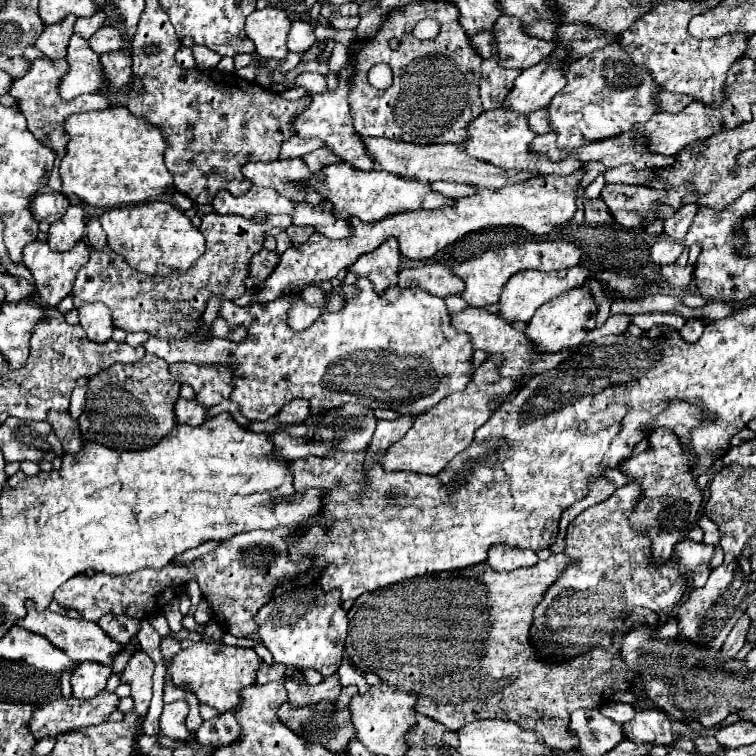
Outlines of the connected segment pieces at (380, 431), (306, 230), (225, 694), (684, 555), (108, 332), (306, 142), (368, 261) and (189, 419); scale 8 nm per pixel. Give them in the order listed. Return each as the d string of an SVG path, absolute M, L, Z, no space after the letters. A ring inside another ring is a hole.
M411 415L400 416L394 421L379 420L372 441L366 450L364 469L367 472L372 466L374 457L381 451L386 450L392 444L404 437L408 429L412 427L415 417Z
M290 225L286 229L286 233L288 233L288 237L290 237L290 241L292 241L294 247L302 247L308 241L308 237L314 233L314 229L312 227L296 227L296 225Z
M192 643L188 649L182 649L172 661L166 663L168 677L176 687L190 687L200 703L214 707L216 711L224 713L236 709L240 705L240 691L250 687L256 681L256 671L260 669L262 659L256 655L254 649L248 647L230 647L222 643Z
M680 541L676 545L676 557L678 561L688 569L688 571L694 571L698 565L706 565L710 567L710 559L712 559L712 553L714 553L714 547L710 545L704 545L704 543L694 543L694 541Z
M104 303L84 305L80 307L78 315L80 315L80 327L86 331L90 341L104 343L112 337L112 331L114 331L112 313Z
M294 135L280 147L280 159L304 157L320 147L324 147L324 141L320 141L320 139L300 139L298 135Z
M396 239L384 241L380 249L374 249L370 255L360 257L350 267L350 271L356 273L356 277L370 279L376 293L394 287L398 283L398 271L400 271L400 251Z
M178 399L176 403L176 417L178 423L186 423L186 425L202 425L206 421L206 413L208 407L204 407L198 399Z

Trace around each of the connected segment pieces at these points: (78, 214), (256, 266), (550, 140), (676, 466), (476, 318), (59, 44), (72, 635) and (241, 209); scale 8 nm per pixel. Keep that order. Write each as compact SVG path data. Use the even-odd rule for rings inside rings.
M70 205L64 217L50 225L48 229L48 245L52 251L68 251L82 237L86 229L86 211L82 205Z
M262 249L260 253L256 253L256 257L252 257L252 265L250 265L250 277L254 279L254 283L262 283L268 279L268 275L274 271L274 267L278 265L278 253L276 251L266 251Z
M546 133L546 135L538 135L536 141L532 143L532 149L534 153L540 153L540 155L546 155L548 159L552 161L560 161L564 159L568 153L560 147L556 147L556 133Z
M660 427L648 439L652 449L628 459L622 465L622 471L628 471L636 483L646 487L646 495L636 503L636 509L632 511L632 527L636 533L646 533L646 537L652 541L652 549L658 561L668 559L674 553L678 539L686 539L690 529L696 525L704 491L698 487L696 477L690 471L690 463L684 457L682 443L672 429Z
M468 307L466 311L450 315L450 317L452 317L452 327L456 327L456 329L460 329L460 331L464 331L472 337L474 349L488 351L490 355L502 353L506 357L506 363L500 367L500 373L504 377L510 377L510 379L516 379L516 381L522 381L522 379L534 377L534 375L542 375L544 371L550 371L550 369L558 367L572 353L576 353L576 349L564 349L560 353L538 353L524 331L516 331L510 323L500 321L500 317L496 317L494 313L488 313L486 309Z
M66 17L64 23L46 25L44 33L36 41L36 47L50 59L66 57L66 47L74 33L74 23L76 23L76 17Z
M28 605L28 615L24 619L20 619L18 625L24 627L26 631L32 631L32 633L38 633L38 635L46 637L54 647L64 649L64 653L68 655L68 659L78 661L78 663L96 661L100 665L112 667L114 655L122 651L122 645L116 643L116 641L112 641L96 623L88 623L84 619L70 619L70 617L60 615L60 613L52 613L50 609L46 609L46 611L40 613L32 605Z
M252 187L242 197L232 197L230 193L218 193L218 197L212 201L212 205L214 205L216 213L222 213L222 215L232 213L232 215L240 215L244 219L252 219L254 213L258 213L258 211L266 211L272 215L274 213L292 215L292 211L294 211L292 201L288 201L274 189L266 189L266 187L264 189Z

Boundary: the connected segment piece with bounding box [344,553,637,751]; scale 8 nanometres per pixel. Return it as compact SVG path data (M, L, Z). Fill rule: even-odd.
M550 555L546 561L538 561L532 567L522 567L516 571L494 571L492 567L488 567L488 563L478 563L476 567L466 567L466 569L454 569L454 571L444 571L444 573L434 573L434 575L424 575L418 579L410 579L410 581L402 581L390 587L382 587L374 593L364 593L362 597L358 597L352 605L352 609L348 611L349 628L348 636L344 644L344 653L350 662L363 673L376 673L382 681L388 681L400 689L412 689L418 693L418 703L416 703L416 711L424 713L426 717L432 717L440 723L444 723L448 729L458 731L464 725L476 721L476 719L506 719L506 721L514 721L524 729L532 729L536 731L540 737L544 737L546 745L554 747L554 749L562 749L562 751L570 751L579 747L578 738L570 733L569 723L570 715L574 709L580 707L590 707L590 709L598 709L602 705L606 705L610 701L610 697L618 691L629 690L634 684L637 677L637 671L622 660L620 649L604 649L601 648L601 643L597 647L591 649L578 657L570 657L566 661L546 661L540 659L532 637L530 637L530 627L532 627L532 611L534 607L542 601L544 593L562 577L562 573L566 571L566 567L572 561L564 555ZM450 611L460 611L460 623L458 623L458 631L456 631L456 617L452 617Z

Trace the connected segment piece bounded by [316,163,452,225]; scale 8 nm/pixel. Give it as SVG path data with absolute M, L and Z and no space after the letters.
M348 163L330 165L328 169L322 169L322 173L326 175L326 183L316 183L316 191L334 205L336 217L344 217L344 219L358 217L360 221L372 225L396 213L418 211L418 209L442 209L452 203L452 199L432 191L428 183L406 181L394 173L358 171Z

